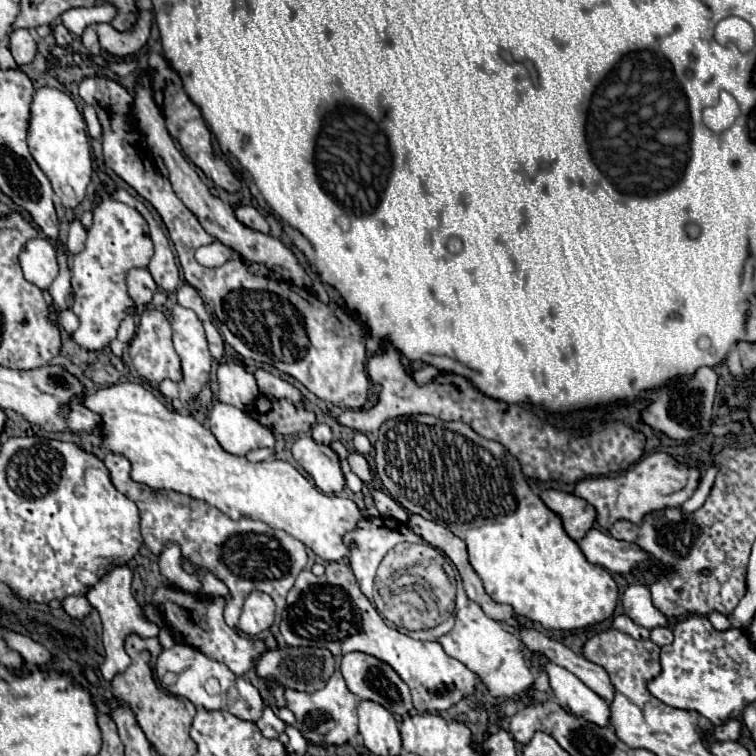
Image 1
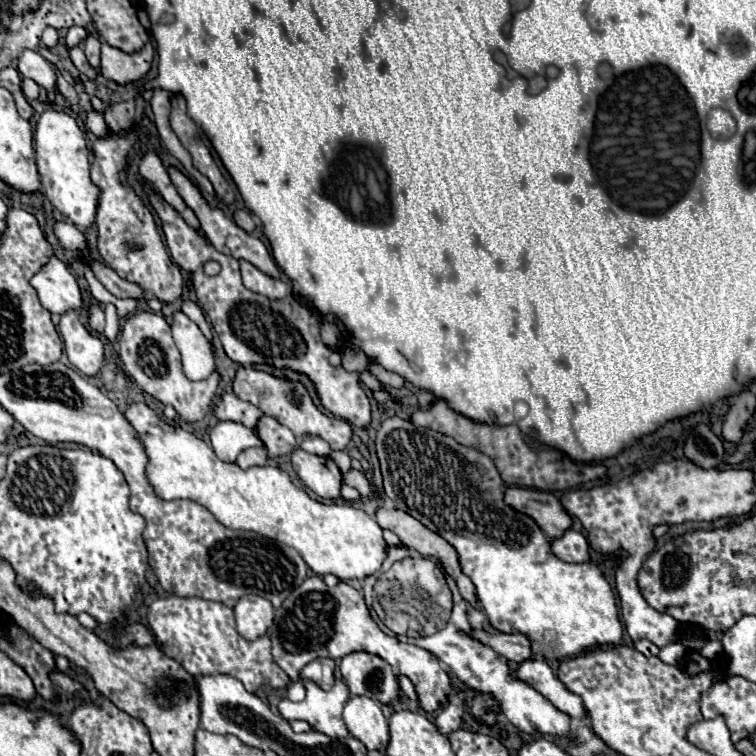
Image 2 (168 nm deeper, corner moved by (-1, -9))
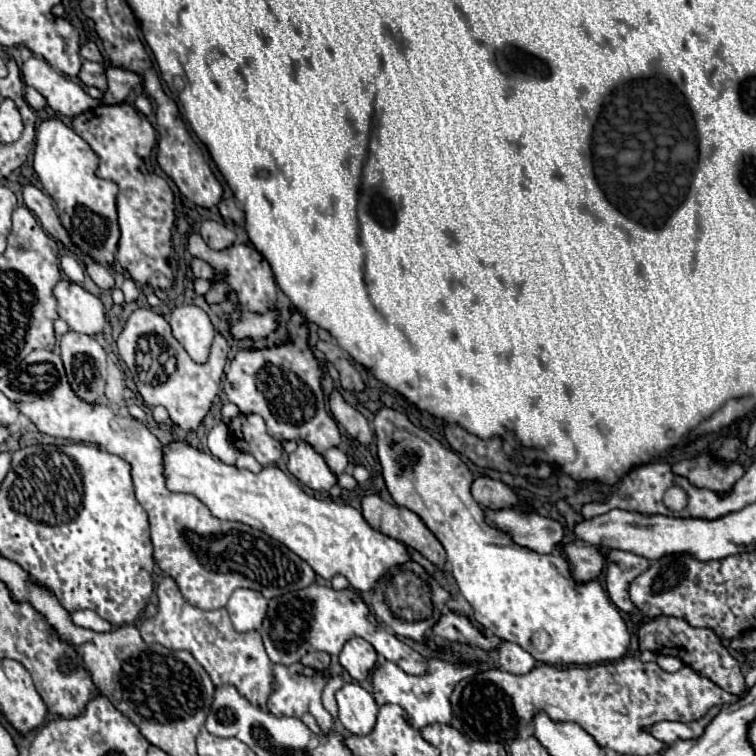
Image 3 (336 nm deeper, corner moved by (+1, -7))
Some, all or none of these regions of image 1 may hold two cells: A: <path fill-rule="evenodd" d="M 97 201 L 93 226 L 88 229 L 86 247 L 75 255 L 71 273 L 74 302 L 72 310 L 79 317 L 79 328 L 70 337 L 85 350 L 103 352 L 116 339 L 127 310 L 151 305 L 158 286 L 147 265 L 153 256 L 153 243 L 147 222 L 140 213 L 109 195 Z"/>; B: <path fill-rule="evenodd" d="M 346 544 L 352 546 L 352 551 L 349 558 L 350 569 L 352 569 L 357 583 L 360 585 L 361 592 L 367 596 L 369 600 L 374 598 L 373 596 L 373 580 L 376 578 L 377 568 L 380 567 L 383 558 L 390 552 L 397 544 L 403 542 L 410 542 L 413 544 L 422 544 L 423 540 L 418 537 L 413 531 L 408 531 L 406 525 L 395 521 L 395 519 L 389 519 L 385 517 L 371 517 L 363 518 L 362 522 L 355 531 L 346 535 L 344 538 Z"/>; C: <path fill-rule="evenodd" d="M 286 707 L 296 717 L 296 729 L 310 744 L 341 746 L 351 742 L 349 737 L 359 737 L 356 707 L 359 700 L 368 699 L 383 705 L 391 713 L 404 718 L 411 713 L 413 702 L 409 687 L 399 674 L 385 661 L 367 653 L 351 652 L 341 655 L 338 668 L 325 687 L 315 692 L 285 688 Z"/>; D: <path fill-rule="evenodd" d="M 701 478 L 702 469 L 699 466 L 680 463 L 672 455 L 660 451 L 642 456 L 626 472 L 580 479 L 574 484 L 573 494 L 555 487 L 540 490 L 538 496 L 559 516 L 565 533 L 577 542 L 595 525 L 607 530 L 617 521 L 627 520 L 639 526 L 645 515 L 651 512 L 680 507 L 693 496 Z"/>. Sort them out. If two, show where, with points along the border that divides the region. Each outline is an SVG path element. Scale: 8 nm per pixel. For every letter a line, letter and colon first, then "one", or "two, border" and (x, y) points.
A: two, border (145, 268), (133, 267), (124, 279), (126, 293), (137, 308)
B: one
C: two, border (338, 668), (344, 678), (346, 687), (358, 700)
D: two, border (573, 494), (583, 498), (594, 509), (595, 524)

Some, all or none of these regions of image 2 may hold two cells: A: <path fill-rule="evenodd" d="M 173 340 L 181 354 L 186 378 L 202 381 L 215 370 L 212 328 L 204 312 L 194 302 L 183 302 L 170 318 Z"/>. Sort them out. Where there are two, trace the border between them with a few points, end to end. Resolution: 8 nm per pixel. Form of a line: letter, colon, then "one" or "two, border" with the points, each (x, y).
A: two, border (179, 310), (183, 311), (197, 325), (210, 343)

